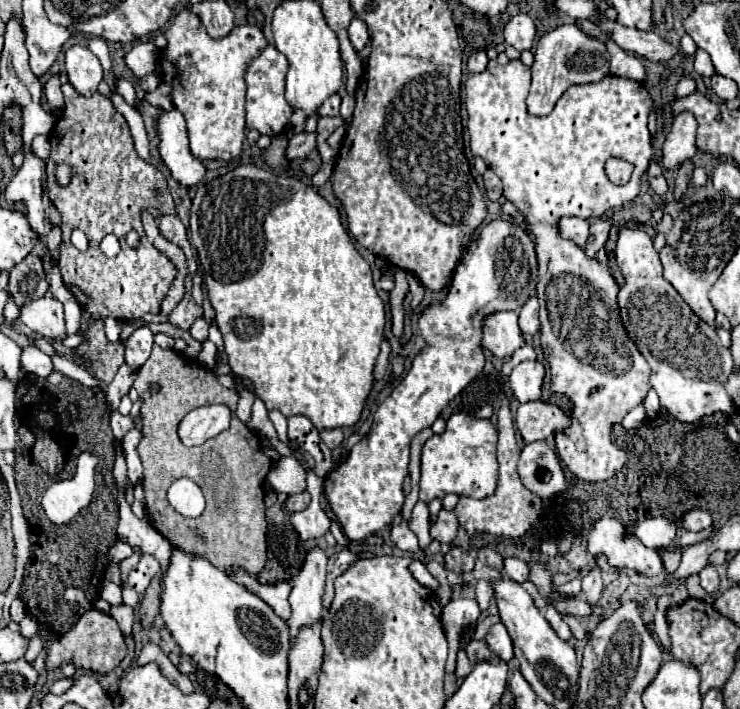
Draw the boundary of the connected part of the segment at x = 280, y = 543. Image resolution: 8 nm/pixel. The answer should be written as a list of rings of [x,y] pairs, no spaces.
[[[290,520],[274,526],[268,524],[268,562],[264,570],[256,576],[260,584],[274,584],[278,580],[292,580],[306,560],[306,546],[298,538],[296,530],[290,526]]]

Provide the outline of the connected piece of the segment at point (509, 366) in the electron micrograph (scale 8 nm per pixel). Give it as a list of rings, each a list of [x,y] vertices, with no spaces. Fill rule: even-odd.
[[[525,344],[523,347],[516,350],[511,358],[503,365],[502,372],[505,373],[505,375],[509,375],[514,366],[518,365],[518,363],[525,360],[535,359],[536,353],[533,347],[531,345]]]

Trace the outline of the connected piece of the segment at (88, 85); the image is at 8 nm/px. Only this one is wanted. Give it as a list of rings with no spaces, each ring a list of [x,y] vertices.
[[[72,46],[66,50],[66,72],[70,84],[82,96],[92,96],[102,80],[100,60],[86,46]]]

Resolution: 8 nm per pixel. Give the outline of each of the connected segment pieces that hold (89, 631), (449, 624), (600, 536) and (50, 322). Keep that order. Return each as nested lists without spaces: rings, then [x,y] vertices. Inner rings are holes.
[[[88,610],[70,632],[66,632],[62,638],[50,644],[46,666],[60,668],[64,664],[74,664],[76,668],[94,670],[96,674],[108,674],[124,660],[124,656],[126,656],[126,644],[116,620],[104,612]]]
[[[452,598],[448,606],[442,610],[442,622],[448,641],[448,657],[446,672],[456,672],[456,658],[460,648],[460,632],[464,632],[468,626],[472,626],[480,616],[480,606],[476,600],[468,598]]]
[[[602,516],[592,526],[588,552],[594,556],[606,554],[610,566],[630,568],[642,576],[658,576],[664,570],[664,562],[653,549],[638,542],[636,536],[628,536],[626,528],[608,516]]]
[[[46,294],[40,300],[34,300],[26,304],[20,310],[20,320],[38,336],[44,336],[46,340],[64,340],[68,336],[66,324],[64,324],[64,312],[62,304],[54,300],[50,294]]]

